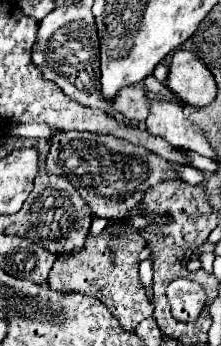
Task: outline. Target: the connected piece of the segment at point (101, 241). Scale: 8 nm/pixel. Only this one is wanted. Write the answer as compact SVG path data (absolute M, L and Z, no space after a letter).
M133 228L125 230L103 230L99 236L87 236L87 244L71 256L57 258L49 272L49 286L61 292L79 292L99 298L113 316L119 318L125 330L135 330L143 318L153 314L153 304L139 280L139 254L145 248L147 240L141 238Z

